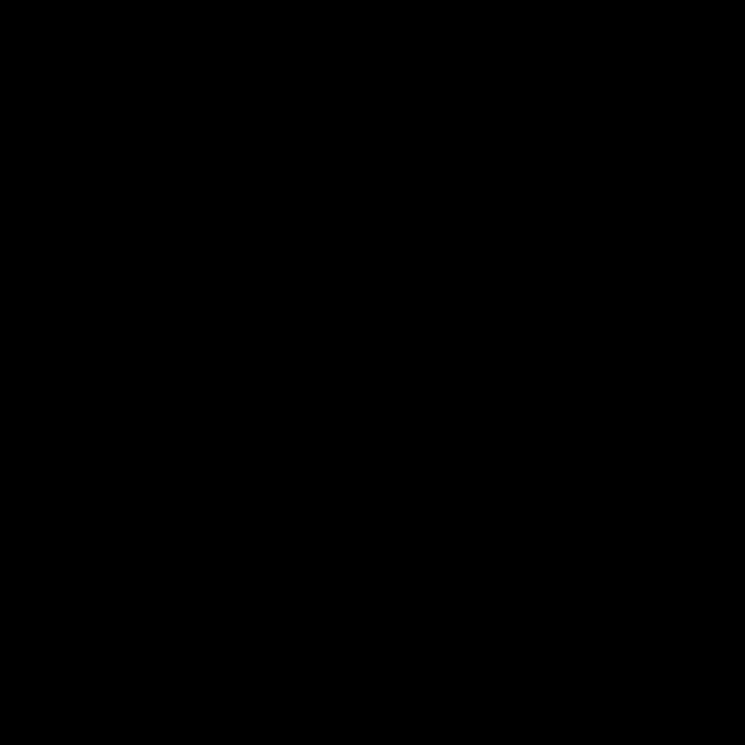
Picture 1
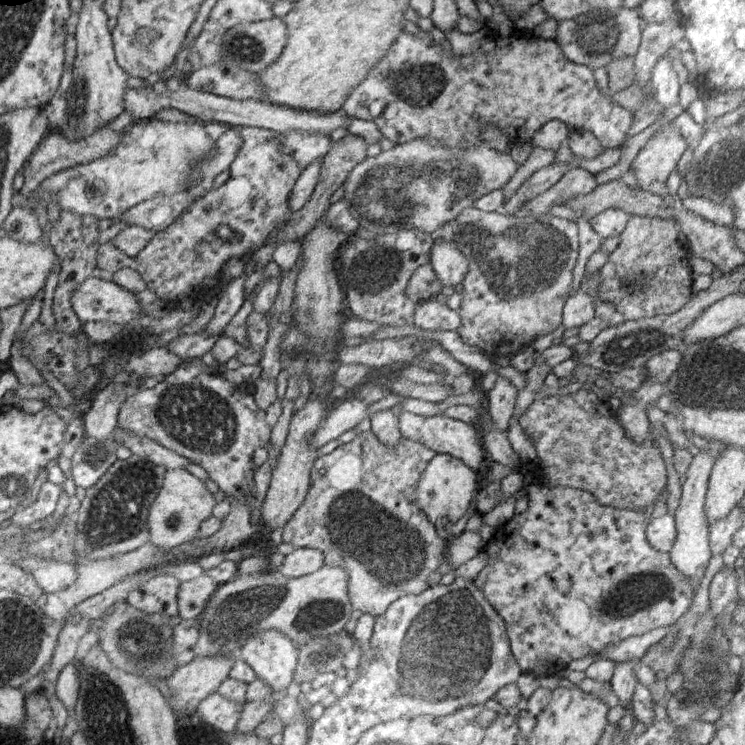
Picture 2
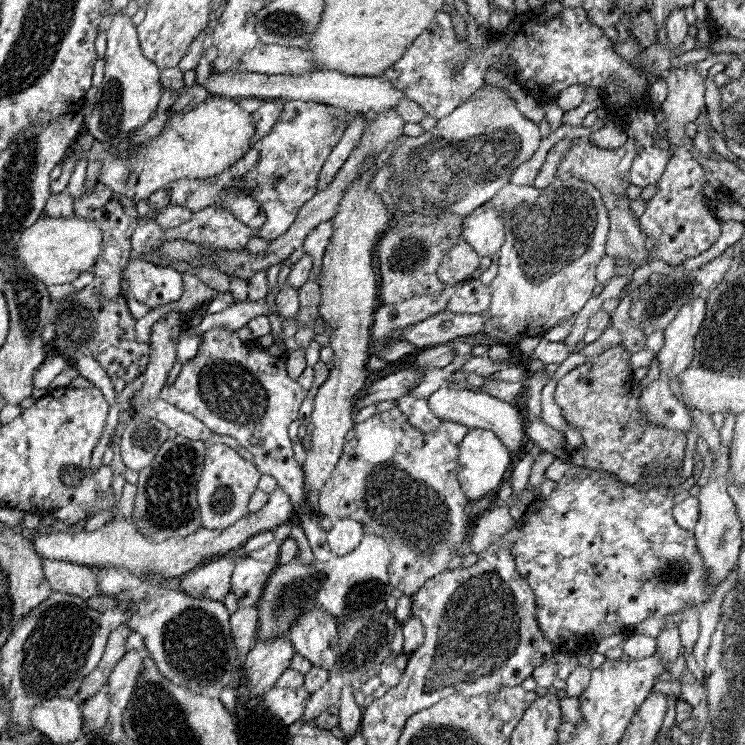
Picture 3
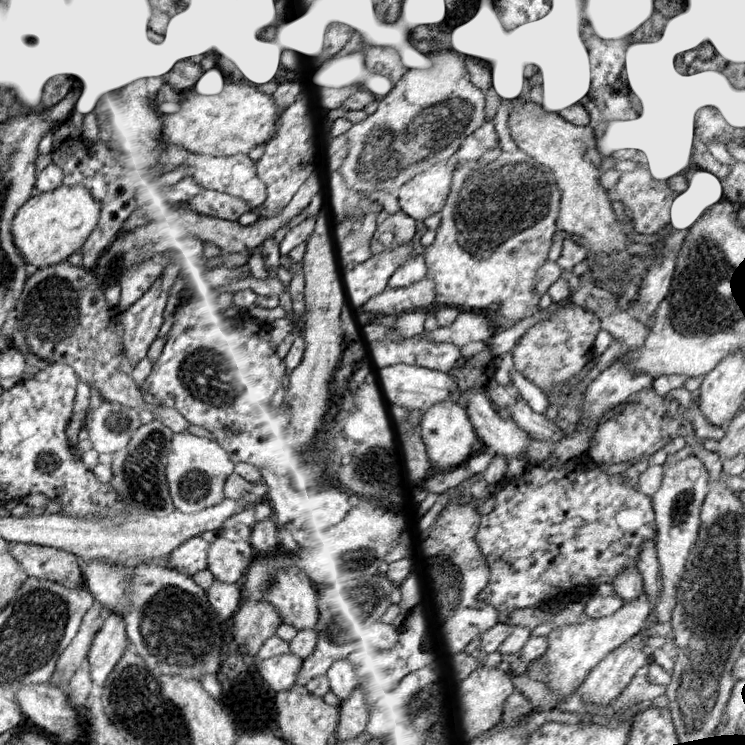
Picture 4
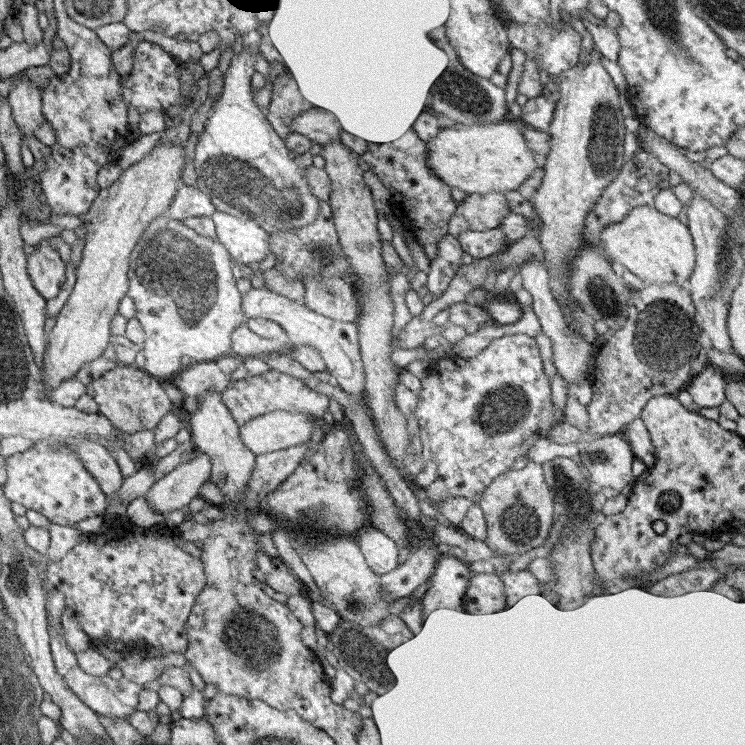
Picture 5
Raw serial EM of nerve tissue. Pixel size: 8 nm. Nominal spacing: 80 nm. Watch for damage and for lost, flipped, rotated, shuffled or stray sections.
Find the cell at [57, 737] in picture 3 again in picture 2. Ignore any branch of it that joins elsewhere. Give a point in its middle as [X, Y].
[4, 707]

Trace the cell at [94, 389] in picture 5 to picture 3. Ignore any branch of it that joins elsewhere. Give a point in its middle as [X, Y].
[594, 394]

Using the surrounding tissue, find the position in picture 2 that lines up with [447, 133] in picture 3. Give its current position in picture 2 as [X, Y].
[413, 156]

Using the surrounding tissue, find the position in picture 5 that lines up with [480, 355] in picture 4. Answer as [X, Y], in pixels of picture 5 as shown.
[201, 407]

